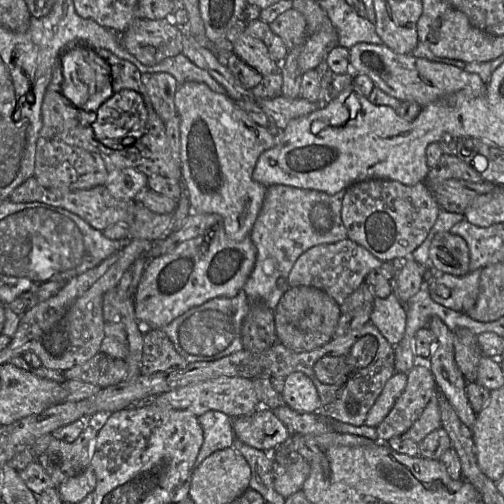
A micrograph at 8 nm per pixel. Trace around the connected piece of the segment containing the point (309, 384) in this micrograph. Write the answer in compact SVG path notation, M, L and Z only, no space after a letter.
M293 372L284 378L281 392L285 405L298 412L318 413L320 398L312 380L302 372Z

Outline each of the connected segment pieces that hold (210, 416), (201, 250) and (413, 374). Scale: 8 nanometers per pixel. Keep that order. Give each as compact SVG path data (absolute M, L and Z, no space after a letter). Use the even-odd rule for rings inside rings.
M208 411L197 417L203 431L203 443L194 463L193 472L209 455L217 450L233 447L235 435L232 419L220 411Z
M206 214L201 234L179 244L172 251L148 260L141 280L134 293L134 313L140 325L160 329L189 309L213 298L232 298L243 289L256 261L256 248L250 236L241 241L230 239L224 229L223 219L218 214Z
M419 361L407 373L407 384L395 401L391 411L376 427L378 439L387 443L392 437L399 436L419 444L428 434L441 427L441 415L438 405L439 389L428 365Z

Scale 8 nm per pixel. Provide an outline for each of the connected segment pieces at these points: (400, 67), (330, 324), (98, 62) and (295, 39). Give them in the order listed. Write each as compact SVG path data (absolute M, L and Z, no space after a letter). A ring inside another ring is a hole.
M365 42L355 44L349 49L349 64L350 70L354 74L364 74L368 76L373 81L374 85L386 94L397 98L401 102L414 101L421 108L465 88L469 88L474 96L482 96L486 92L486 84L476 73L469 73L466 72L464 68L460 69L445 63L432 62L427 59L418 58L412 54L398 54L384 44L376 45Z
M309 286L289 287L275 309L278 342L295 352L319 348L334 337L340 316L340 305L326 292Z
M75 45L68 48L61 55L59 64L63 75L62 93L78 107L97 112L99 107L115 92L108 63L92 47Z
M291 8L280 14L269 27L285 43L288 51L303 45L307 38L307 23L304 16Z

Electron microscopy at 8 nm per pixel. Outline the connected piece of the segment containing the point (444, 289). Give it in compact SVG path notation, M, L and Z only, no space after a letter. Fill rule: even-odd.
M482 269L464 276L435 273L429 280L429 294L438 304L466 313L476 303Z

